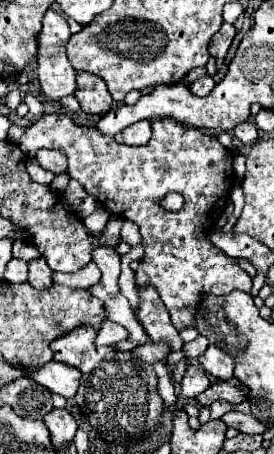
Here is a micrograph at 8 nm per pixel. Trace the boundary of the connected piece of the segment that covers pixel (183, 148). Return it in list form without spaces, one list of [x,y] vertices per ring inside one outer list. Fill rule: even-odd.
[[[47,113],[37,123],[27,127],[25,135],[19,141],[21,151],[33,159],[39,149],[59,149],[65,151],[69,157],[69,177],[77,179],[89,195],[93,195],[111,215],[133,221],[141,233],[141,245],[145,249],[143,259],[139,261],[139,269],[135,271],[135,279],[139,285],[155,285],[175,329],[187,329],[195,325],[197,305],[201,303],[203,295],[229,295],[231,291],[251,291],[251,277],[243,271],[237,261],[217,249],[211,239],[209,231],[215,227],[215,221],[223,213],[227,205],[227,197],[231,193],[231,185],[235,181],[235,173],[231,167],[231,159],[227,149],[211,135],[201,129],[177,123],[173,119],[157,119],[153,121],[153,137],[147,145],[129,147],[117,143],[113,137],[103,135],[95,127],[79,127],[71,121],[71,117],[63,113]],[[167,193],[183,193],[185,205],[181,211],[169,213],[159,205]]]

